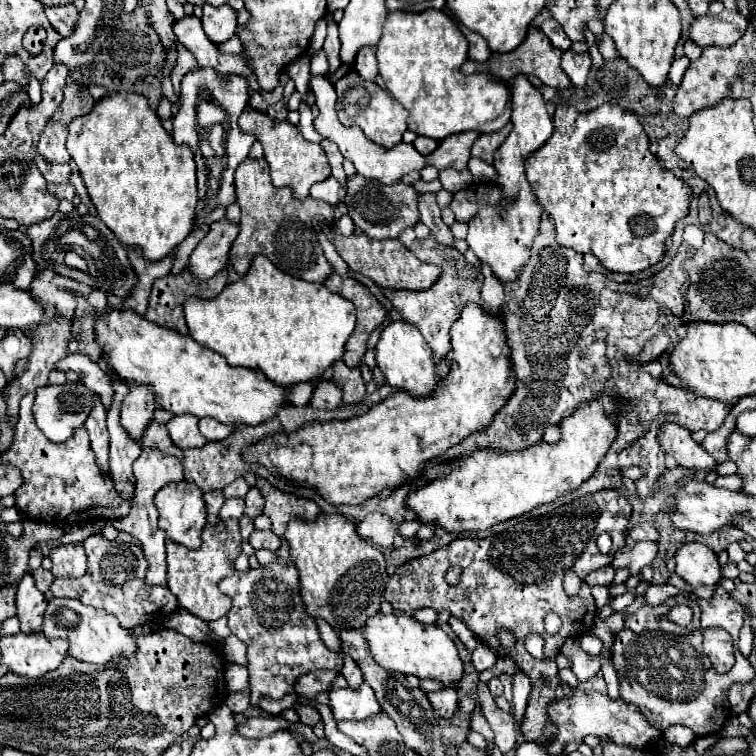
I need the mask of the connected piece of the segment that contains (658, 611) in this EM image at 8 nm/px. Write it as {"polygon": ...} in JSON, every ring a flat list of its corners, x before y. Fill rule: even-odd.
{"polygon":[[681,594,668,598,665,601,665,605,656,605,656,607,644,605,644,609,638,609,634,615,628,615,626,627,630,627,636,633,661,630,676,636,684,635,684,633,688,633,688,629,684,629,684,627,674,624,667,619,662,619,660,616,667,613,669,608,676,604,686,604,694,611,694,617,692,617,692,623,690,623,690,633,700,629,700,607,698,607,698,603,694,603,692,599,689,601,688,598]]}

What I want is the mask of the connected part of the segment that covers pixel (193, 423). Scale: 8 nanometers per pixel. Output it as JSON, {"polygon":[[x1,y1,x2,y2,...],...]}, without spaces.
{"polygon":[[172,417,166,423,166,427,170,433,170,439,180,449,194,449,206,443,198,431,198,417]]}

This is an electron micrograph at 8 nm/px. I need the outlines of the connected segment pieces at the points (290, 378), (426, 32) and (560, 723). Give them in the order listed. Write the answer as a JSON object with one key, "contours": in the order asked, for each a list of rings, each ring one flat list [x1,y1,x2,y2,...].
{"contours":[[[256,255,248,273,242,279,228,283,214,299,188,297,184,303,184,317,190,337,196,343,220,353,234,367,260,369,276,385,288,387,316,379,326,367,342,357,344,345,356,325,356,307,352,301,328,291,322,283,308,283,292,277,280,271,268,257]],[[428,9,422,13,404,13,392,11,386,17,382,39,376,45,376,59,378,71,384,79,388,93,402,103,408,111,408,129,416,135,444,139,454,133,478,131,478,133,492,133,502,129,510,121,510,89,504,81,496,77,488,77,482,73,463,75,461,65,468,58,469,43,462,37,460,29,456,27,454,19,446,11]],[[572,689,570,697,554,699,546,705,548,721,556,725,556,737,542,743,542,747,550,755,570,755,578,749,582,739,586,735,608,735,616,743,628,743,638,749,648,749,648,743,660,735,658,729,652,729,646,721,646,717,634,707,628,705,622,699,610,699,608,695,602,695,598,691,586,691,586,689]]]}

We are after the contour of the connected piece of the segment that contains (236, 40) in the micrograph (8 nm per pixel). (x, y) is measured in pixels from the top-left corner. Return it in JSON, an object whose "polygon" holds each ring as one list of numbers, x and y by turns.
{"polygon":[[234,35,232,39,228,39,228,41,224,41,224,43,220,45,220,51,222,51,222,53,236,53,236,55,240,55,240,53,244,53,244,45,242,45,240,37]]}

